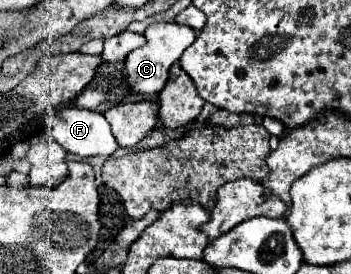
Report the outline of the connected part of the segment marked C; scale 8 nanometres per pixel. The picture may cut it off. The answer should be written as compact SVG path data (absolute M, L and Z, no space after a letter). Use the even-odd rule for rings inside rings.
M160 22L160 24L148 26L144 36L146 36L146 44L126 56L126 64L124 64L126 84L138 94L158 94L168 80L168 68L174 62L178 62L182 52L196 40L196 32L184 24Z

